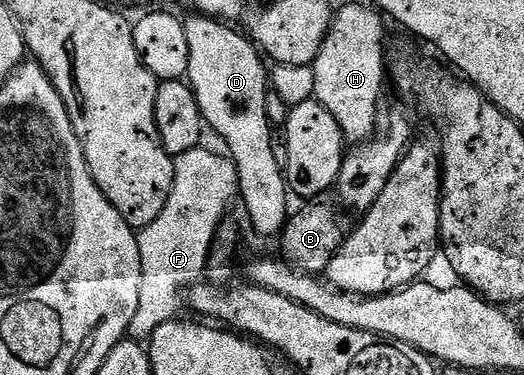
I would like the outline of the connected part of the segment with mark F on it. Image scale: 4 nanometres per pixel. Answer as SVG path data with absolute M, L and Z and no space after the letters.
M206 147L183 151L173 158L175 179L167 207L159 211L159 219L137 233L141 282L139 311L131 319L128 336L138 343L148 342L163 323L178 320L177 313L187 301L187 291L206 276L209 253L217 238L217 229L226 220L229 204L239 197L237 164L228 156L220 157Z

